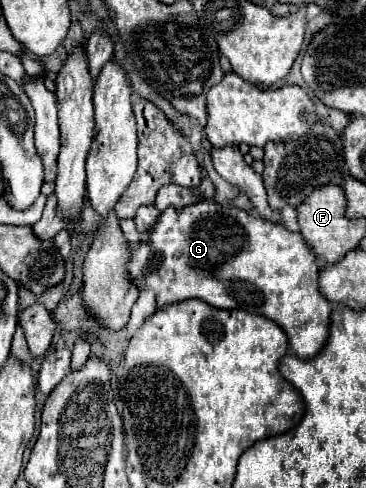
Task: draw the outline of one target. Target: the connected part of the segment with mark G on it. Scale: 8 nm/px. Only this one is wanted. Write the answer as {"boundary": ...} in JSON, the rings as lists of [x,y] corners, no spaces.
{"boundary":[[[200,200],[184,208],[166,208],[146,232],[146,240],[130,248],[130,260],[126,262],[130,282],[134,282],[138,290],[152,290],[158,308],[198,298],[216,308],[262,314],[286,332],[288,346],[300,358],[314,356],[326,342],[326,320],[330,320],[332,306],[318,290],[318,268],[314,252],[298,232],[290,232],[282,224],[272,224],[258,214],[214,200]]]}

